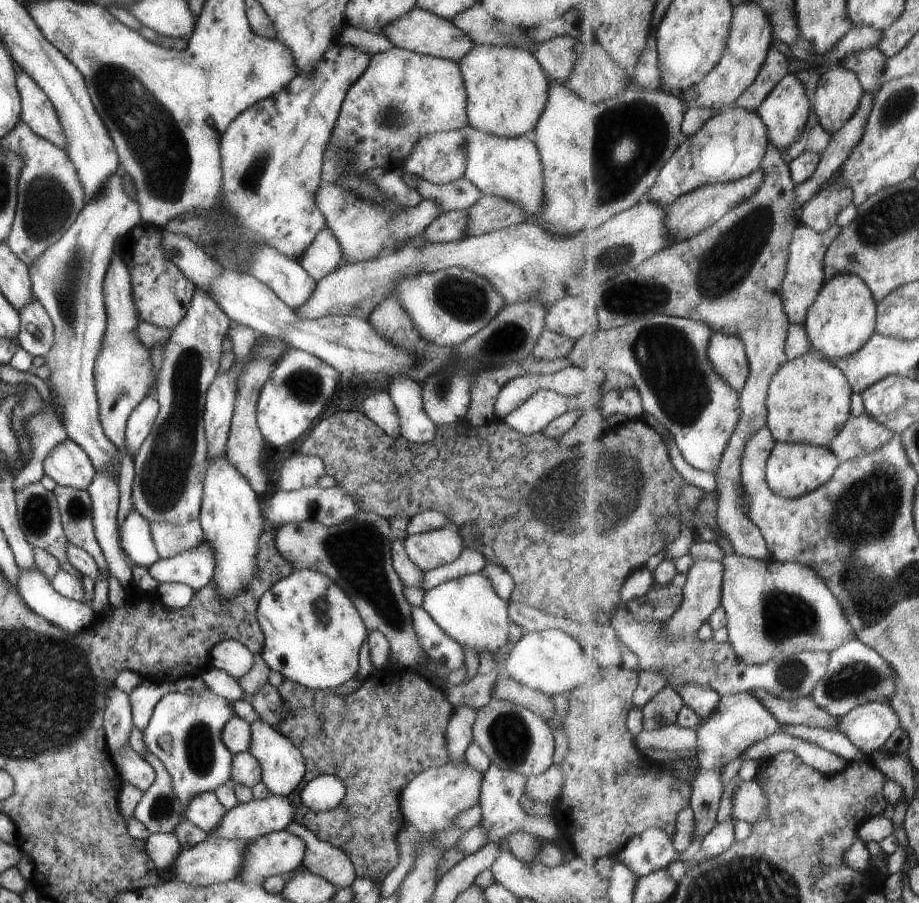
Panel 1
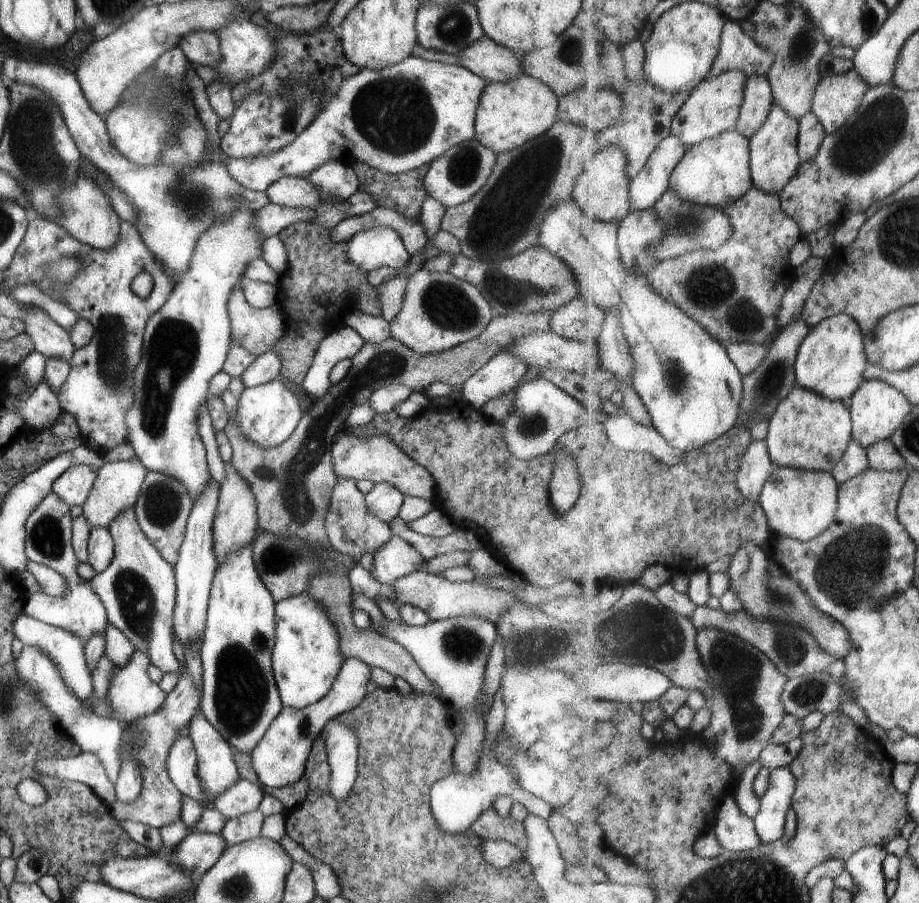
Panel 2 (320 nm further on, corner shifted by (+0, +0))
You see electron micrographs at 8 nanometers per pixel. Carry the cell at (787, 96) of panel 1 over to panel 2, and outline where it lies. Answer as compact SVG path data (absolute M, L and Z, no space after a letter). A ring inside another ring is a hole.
M774 105L763 128L750 138L750 163L755 188L767 194L781 194L802 165L798 153L800 121L791 118L786 110Z

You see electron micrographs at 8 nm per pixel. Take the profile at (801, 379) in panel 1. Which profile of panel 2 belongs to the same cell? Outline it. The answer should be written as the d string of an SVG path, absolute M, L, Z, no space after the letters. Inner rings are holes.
M796 386L770 420L766 443L776 466L832 472L853 440L854 424L848 403L832 401Z

